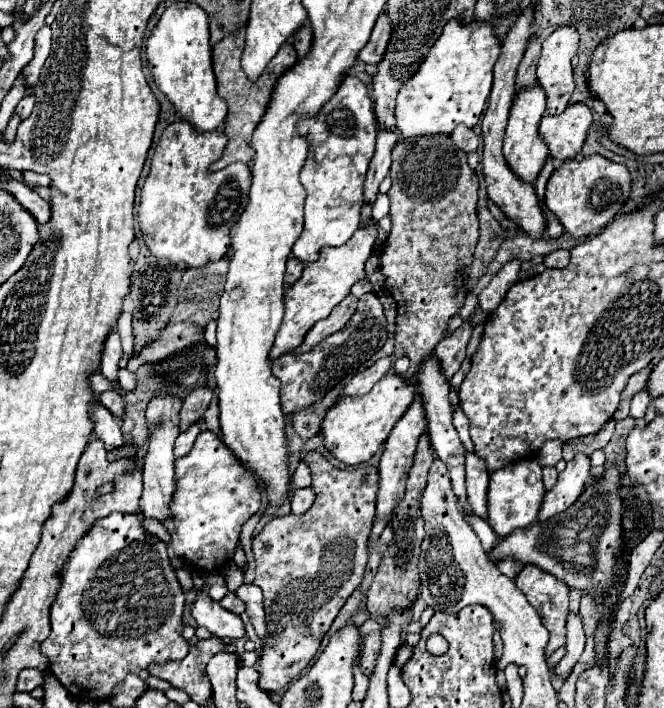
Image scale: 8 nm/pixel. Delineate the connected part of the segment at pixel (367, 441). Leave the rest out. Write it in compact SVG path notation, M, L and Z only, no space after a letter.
M398 374L384 376L368 394L364 396L346 396L338 404L334 404L322 422L324 448L332 452L346 466L356 466L368 462L380 444L388 438L394 424L404 416L408 406L414 400L412 386L404 384L404 378Z

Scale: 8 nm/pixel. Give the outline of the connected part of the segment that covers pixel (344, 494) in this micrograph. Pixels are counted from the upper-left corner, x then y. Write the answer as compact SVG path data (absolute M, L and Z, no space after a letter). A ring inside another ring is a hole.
M310 452L304 462L312 470L312 484L316 492L314 506L302 514L288 514L270 520L264 530L252 540L252 552L256 558L254 584L264 592L266 622L270 638L264 640L264 652L256 662L260 672L260 688L266 692L278 692L290 684L316 656L322 636L328 632L336 614L344 606L346 598L360 586L368 564L368 536L376 518L376 480L378 468L366 466L360 470L336 470L324 456Z

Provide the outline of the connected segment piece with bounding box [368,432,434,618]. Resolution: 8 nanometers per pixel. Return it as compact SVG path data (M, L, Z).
M424 432L420 436L414 466L412 466L408 482L406 482L406 494L400 500L400 504L396 506L396 512L392 512L392 520L388 524L394 530L394 540L386 548L382 562L378 566L378 572L376 572L372 586L368 590L368 612L374 616L384 618L384 612L388 612L388 608L410 608L418 596L418 588L420 588L418 558L420 558L420 544L424 538L424 520L420 516L420 496L422 496L424 486L426 486L428 468L432 462L434 462L432 446L428 440L428 432Z

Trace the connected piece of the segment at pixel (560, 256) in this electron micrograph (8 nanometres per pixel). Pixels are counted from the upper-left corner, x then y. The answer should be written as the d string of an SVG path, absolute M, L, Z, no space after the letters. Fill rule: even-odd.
M556 250L552 254L548 254L548 258L544 260L546 268L566 268L570 264L570 252L566 250Z

